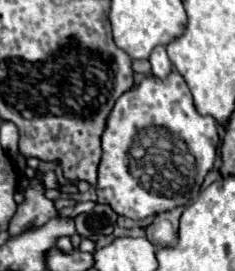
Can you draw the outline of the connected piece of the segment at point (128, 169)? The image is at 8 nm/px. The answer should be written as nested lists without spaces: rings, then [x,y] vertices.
[[[173,68],[169,72],[167,78],[157,78],[157,76],[145,76],[139,84],[135,84],[131,90],[127,90],[125,94],[119,96],[119,100],[115,102],[113,110],[109,112],[107,116],[107,124],[105,124],[105,130],[101,134],[101,162],[99,162],[99,184],[97,184],[97,202],[99,204],[107,204],[111,206],[119,216],[125,216],[125,218],[131,218],[131,220],[145,220],[149,216],[155,216],[159,212],[167,212],[167,210],[173,210],[181,204],[189,204],[197,194],[199,194],[199,188],[207,176],[207,172],[213,168],[213,162],[215,162],[215,154],[217,154],[217,146],[219,146],[219,134],[217,134],[217,122],[215,118],[211,116],[201,116],[193,104],[193,96],[189,92],[189,86],[185,82],[185,78]]]

